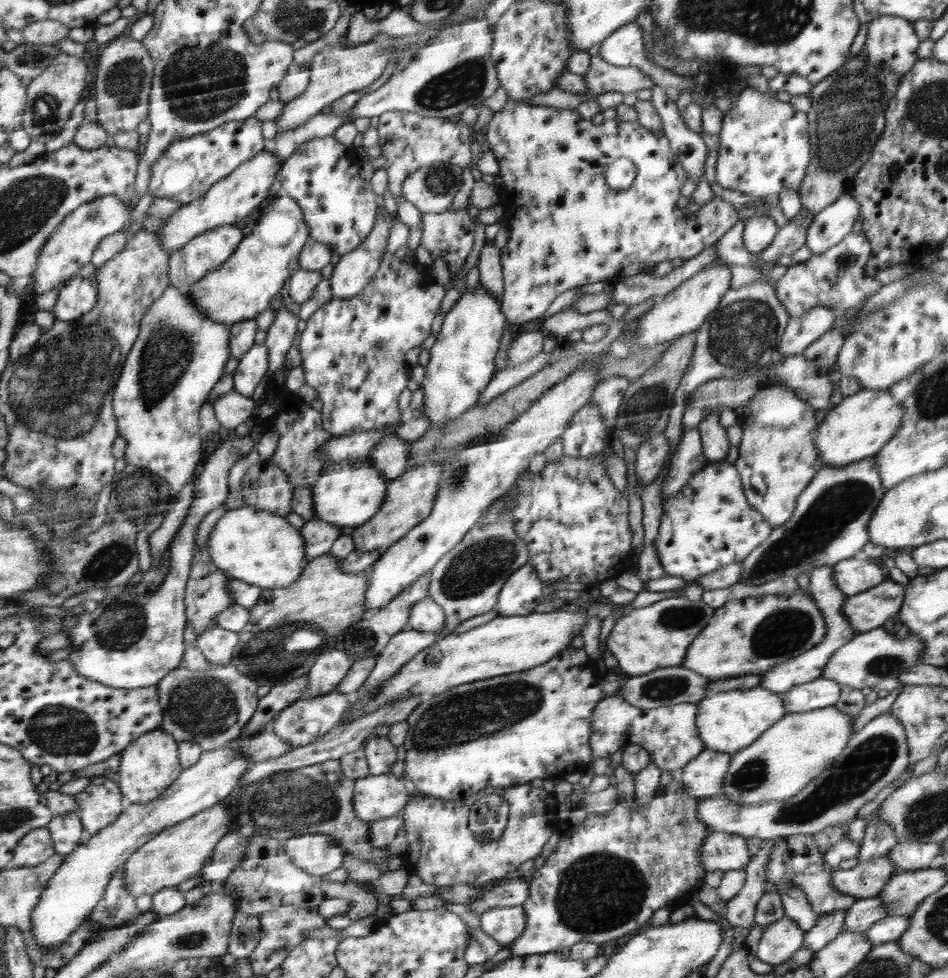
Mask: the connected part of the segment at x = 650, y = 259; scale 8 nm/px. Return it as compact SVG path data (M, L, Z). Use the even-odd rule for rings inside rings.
M509 99L501 111L488 114L487 123L484 128L486 144L489 150L494 153L498 160L499 171L497 176L502 180L497 196L505 206L505 225L509 228L509 237L506 245L501 249L501 263L503 274L503 297L502 311L507 317L507 322L518 326L523 322L541 318L542 314L548 310L556 297L566 290L576 289L592 282L609 281L611 284L624 281L628 277L638 276L639 274L653 274L655 267L664 260L671 261L673 258L689 259L703 252L708 246L715 244L724 233L736 222L736 216L718 216L712 218L708 216L706 222L686 222L686 216L680 212L676 206L680 198L680 188L686 184L686 173L688 170L680 161L678 155L671 150L669 139L663 132L655 132L646 126L642 126L637 120L628 121L626 119L607 119L601 124L592 124L591 120L584 119L578 111L568 110L567 108L556 108L554 106L532 106L527 102L514 101ZM626 157L634 162L637 168L637 175L628 187L628 190L610 190L606 184L605 170L611 162L617 158Z

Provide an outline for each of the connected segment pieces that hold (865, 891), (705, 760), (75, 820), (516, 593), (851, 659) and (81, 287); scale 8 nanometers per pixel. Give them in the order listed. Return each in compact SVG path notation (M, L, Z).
M886 854L859 862L853 868L837 867L831 872L831 885L844 895L864 899L880 894L880 890L884 890L885 882L898 872Z
M704 749L683 768L680 776L688 794L696 797L711 797L722 794L732 755Z
M74 811L55 817L46 827L50 831L55 853L63 856L74 852L86 836L81 818Z
M530 564L522 565L508 577L508 581L499 594L499 616L524 616L534 612L535 608L544 600L542 594L543 582L536 569Z
M881 627L857 633L832 654L821 676L856 690L873 687L886 676L897 677L903 670L916 668L921 663L924 645L919 636L911 633L906 639L896 641L892 633Z
M73 276L59 290L53 313L58 321L78 320L90 313L98 300L98 281L94 277Z

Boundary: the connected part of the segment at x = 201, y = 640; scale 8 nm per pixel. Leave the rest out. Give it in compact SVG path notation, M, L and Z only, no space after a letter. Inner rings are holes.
M216 624L214 628L200 633L196 644L210 663L228 664L232 660L235 646L239 644L239 635Z

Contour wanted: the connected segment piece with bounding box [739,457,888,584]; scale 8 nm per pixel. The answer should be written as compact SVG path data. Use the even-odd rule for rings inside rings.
M869 457L860 460L858 463L846 467L823 467L816 472L809 486L799 498L796 510L786 524L771 529L771 534L766 541L755 549L749 557L742 560L742 569L739 581L759 580L761 584L774 580L784 574L790 578L798 578L800 574L811 574L810 569L824 566L832 566L841 559L848 559L861 555L862 548L869 542L867 524L871 520L874 509L886 489L880 483L880 474L874 458Z

